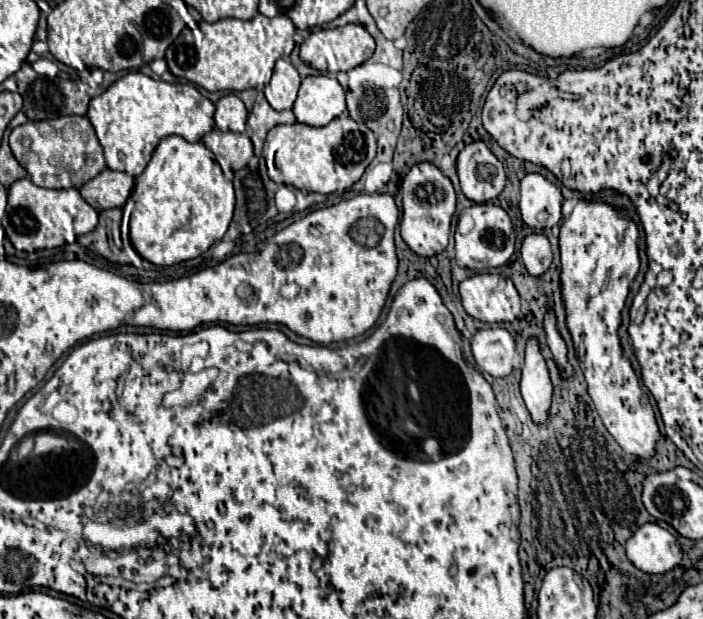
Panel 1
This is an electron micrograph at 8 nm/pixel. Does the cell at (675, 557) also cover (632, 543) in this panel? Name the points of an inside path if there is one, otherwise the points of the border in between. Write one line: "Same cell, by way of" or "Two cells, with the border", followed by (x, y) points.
Same cell, by way of (657, 553)

